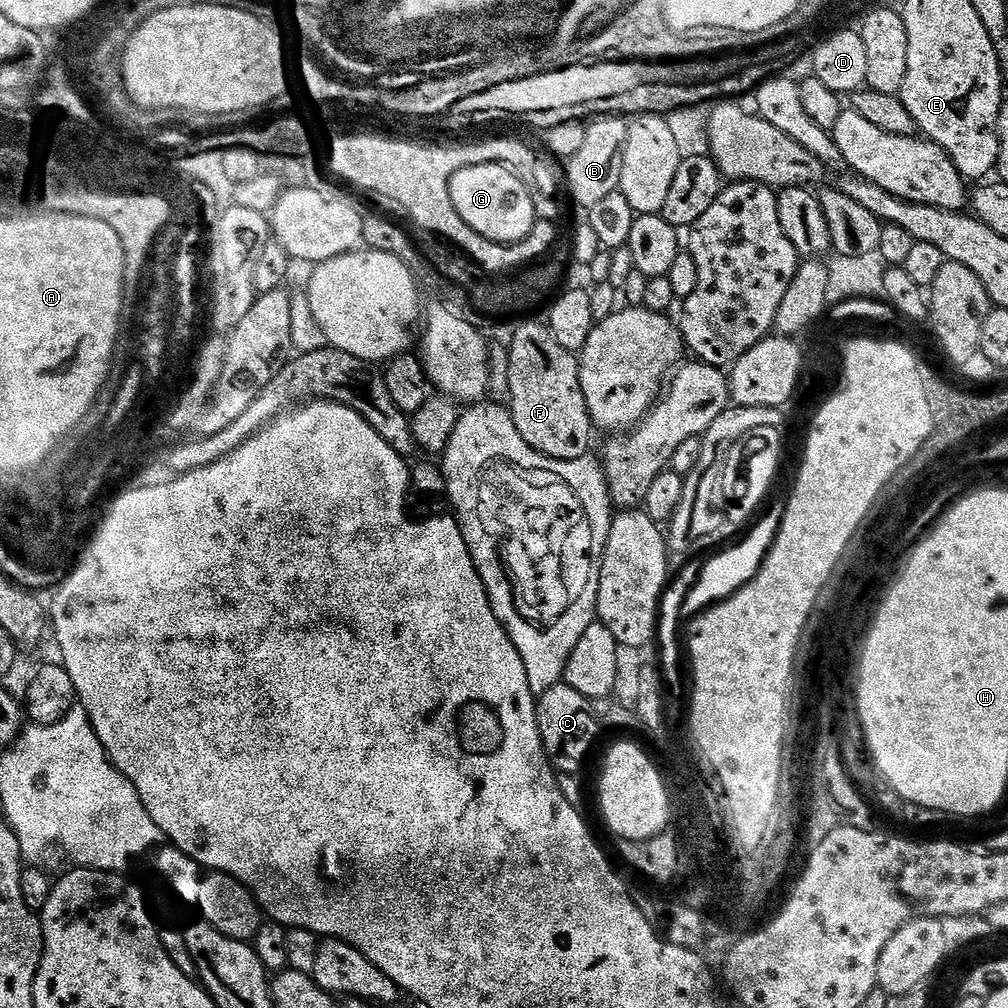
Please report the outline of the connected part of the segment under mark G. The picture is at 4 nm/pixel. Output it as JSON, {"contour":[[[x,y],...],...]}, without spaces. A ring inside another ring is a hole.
{"contour":[[[467,164],[462,170],[458,170],[450,178],[450,198],[454,202],[454,210],[466,222],[469,228],[475,230],[482,239],[488,239],[498,245],[516,244],[531,234],[533,226],[537,222],[536,207],[530,202],[528,188],[513,169],[502,164]]]}

